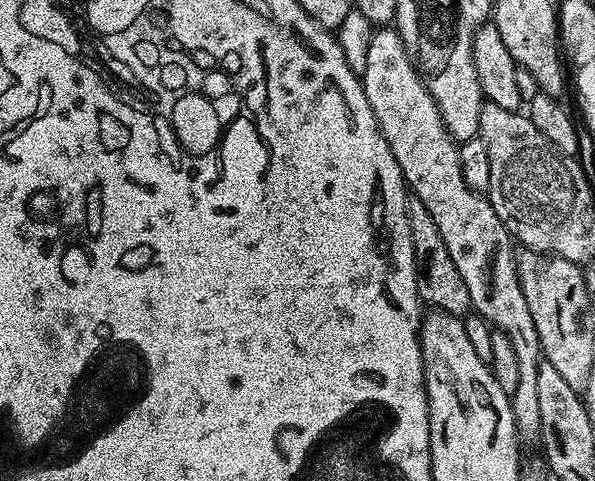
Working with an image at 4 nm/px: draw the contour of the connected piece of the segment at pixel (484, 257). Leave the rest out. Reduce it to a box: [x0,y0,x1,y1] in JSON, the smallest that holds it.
[362,28,542,443]

